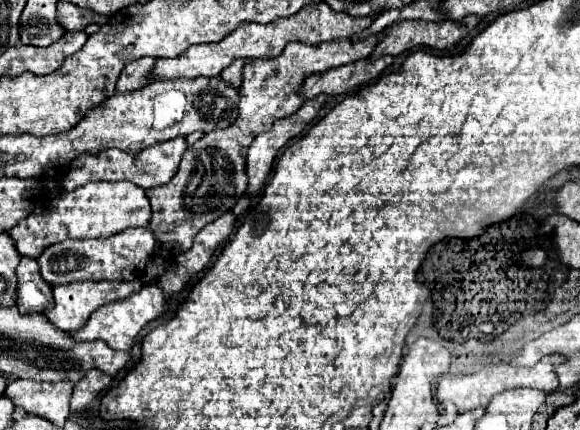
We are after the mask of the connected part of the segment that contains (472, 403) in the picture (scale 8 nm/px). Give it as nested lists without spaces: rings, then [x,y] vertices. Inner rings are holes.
[[[545,356],[541,358],[535,366],[507,366],[507,364],[487,364],[479,370],[475,370],[473,374],[457,374],[457,376],[443,376],[441,382],[437,384],[437,400],[441,406],[453,404],[457,408],[457,412],[467,412],[467,410],[475,410],[485,406],[493,394],[503,392],[503,390],[511,390],[511,388],[537,388],[543,392],[553,392],[555,386],[559,384],[553,372],[553,366],[563,362],[563,358],[559,356]]]

